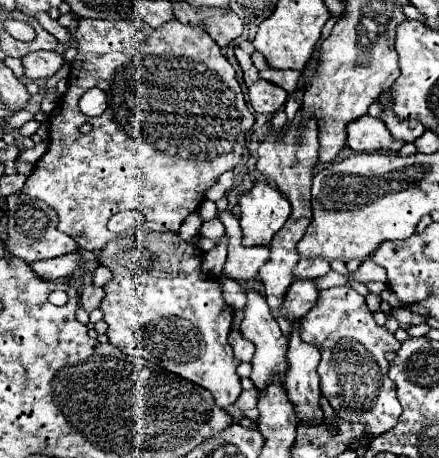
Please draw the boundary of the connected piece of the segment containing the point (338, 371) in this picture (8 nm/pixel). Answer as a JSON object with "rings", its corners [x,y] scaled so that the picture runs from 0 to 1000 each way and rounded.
{"rings":[[[763,624],[727,638],[718,672],[686,699],[686,734],[695,747],[727,755],[727,825],[731,856],[749,869],[763,904],[795,921],[836,926],[841,956],[891,939],[909,908],[913,882],[900,860],[900,838],[882,825],[882,769],[913,760],[913,747],[850,699],[831,651],[795,624]]]}

